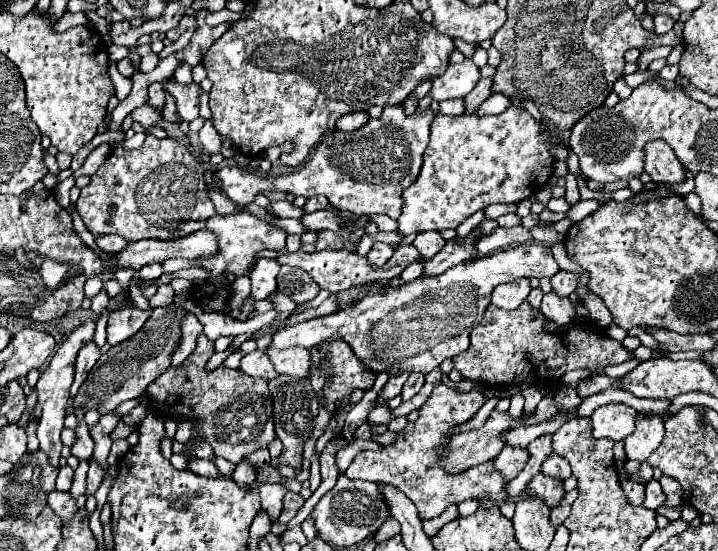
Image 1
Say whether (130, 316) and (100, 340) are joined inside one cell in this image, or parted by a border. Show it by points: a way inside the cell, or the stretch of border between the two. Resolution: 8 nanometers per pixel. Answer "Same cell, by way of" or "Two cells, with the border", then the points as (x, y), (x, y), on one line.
Two cells, with the border (107, 345), (107, 326), (110, 313), (112, 313), (112, 309)

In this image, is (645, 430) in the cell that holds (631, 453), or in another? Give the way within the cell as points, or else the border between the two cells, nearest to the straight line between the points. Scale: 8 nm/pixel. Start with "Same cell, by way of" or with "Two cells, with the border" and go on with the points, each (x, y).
Same cell, by way of (640, 440)

